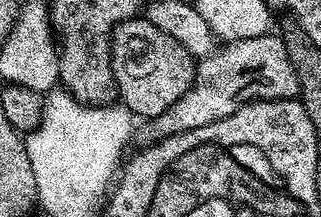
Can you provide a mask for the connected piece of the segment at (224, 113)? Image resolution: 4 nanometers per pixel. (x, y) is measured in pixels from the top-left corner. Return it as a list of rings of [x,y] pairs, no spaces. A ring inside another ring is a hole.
[[[269,31],[258,35],[254,39],[238,39],[219,46],[217,52],[203,58],[197,64],[196,74],[192,80],[192,85],[162,115],[151,118],[148,125],[148,141],[155,143],[163,138],[172,137],[176,133],[185,133],[194,127],[206,127],[218,119],[226,119],[234,115],[243,105],[248,105],[251,101],[287,101],[299,98],[300,84],[298,75],[294,71],[294,63],[290,63],[290,55],[286,55],[286,43],[275,32]]]

